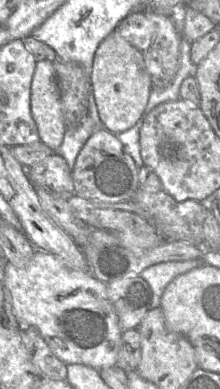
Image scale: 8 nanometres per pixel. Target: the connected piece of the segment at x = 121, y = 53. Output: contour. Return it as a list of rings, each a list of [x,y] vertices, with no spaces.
[[[114,30],[103,39],[95,52],[90,84],[103,129],[118,134],[133,127],[142,117],[152,80],[141,52]]]

